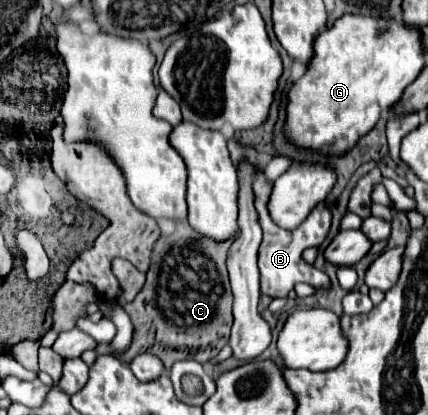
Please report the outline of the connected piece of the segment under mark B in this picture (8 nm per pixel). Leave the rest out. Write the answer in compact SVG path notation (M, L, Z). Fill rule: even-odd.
M259 166L259 174L253 182L253 190L255 190L255 208L259 212L259 224L263 228L263 240L261 240L261 246L259 246L259 256L257 256L257 266L259 266L259 272L261 272L261 294L267 294L271 298L285 298L293 286L297 282L307 282L311 284L313 288L327 288L331 282L329 282L329 276L323 272L323 270L317 270L313 268L311 264L307 264L303 258L301 258L301 252L309 246L317 246L325 240L327 232L329 232L329 226L331 226L331 212L329 208L325 206L325 202L319 202L311 214L305 218L305 222L301 226L297 226L295 230L283 230L279 228L271 218L269 218L269 212L267 212L267 198L271 194L271 186L267 184L265 176L263 176L263 170Z

